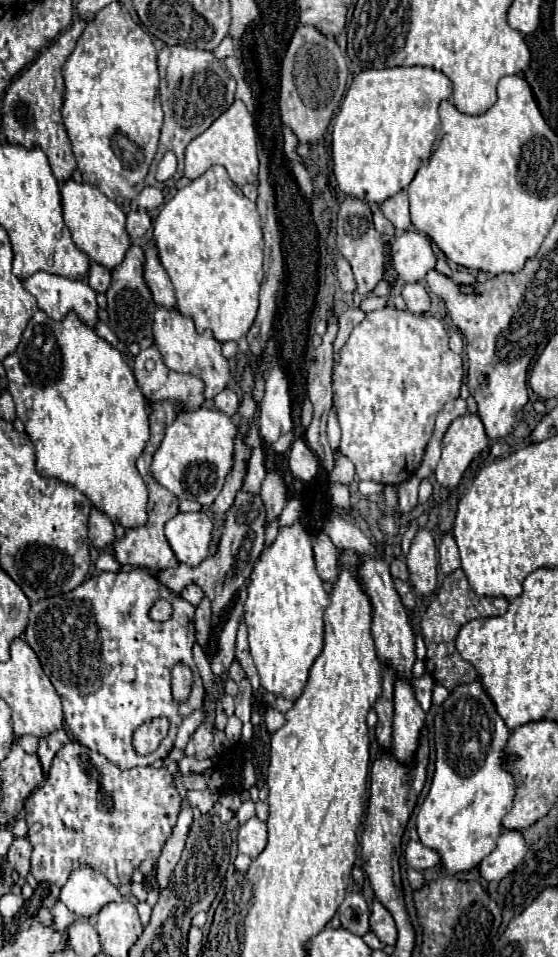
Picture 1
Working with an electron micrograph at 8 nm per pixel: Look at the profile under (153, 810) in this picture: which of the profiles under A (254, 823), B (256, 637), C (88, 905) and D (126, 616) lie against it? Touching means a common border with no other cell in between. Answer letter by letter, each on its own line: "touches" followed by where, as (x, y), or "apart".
A: apart
B: apart
C: touches (96, 871)
D: touches (126, 768)

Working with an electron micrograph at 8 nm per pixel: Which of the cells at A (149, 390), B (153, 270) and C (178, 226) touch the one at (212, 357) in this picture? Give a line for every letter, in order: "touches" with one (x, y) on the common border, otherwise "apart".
A: touches (181, 372)
B: touches (166, 307)
C: touches (195, 327)

